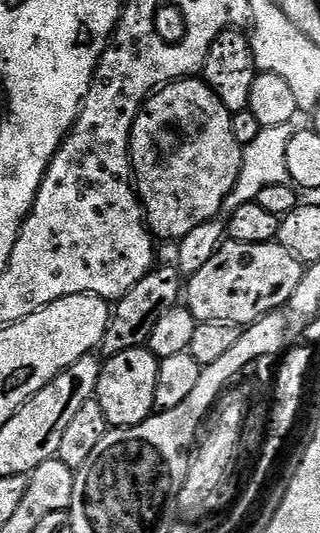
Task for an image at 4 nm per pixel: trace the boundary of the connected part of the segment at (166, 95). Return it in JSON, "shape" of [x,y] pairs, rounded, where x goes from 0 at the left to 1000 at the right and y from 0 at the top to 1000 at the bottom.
{"shape":[[[572,146],[541,152],[484,171],[431,208],[425,229],[413,236],[406,253],[406,311],[419,317],[419,343],[431,355],[431,373],[444,379],[444,396],[456,400],[456,424],[497,452],[534,450],[553,454],[572,450],[613,424],[638,424],[638,417],[672,411],[706,386],[706,373],[738,349],[738,334],[756,317],[759,272],[738,266],[738,251],[725,244],[728,216],[706,205],[700,191],[656,167],[656,159],[631,146]]]}

